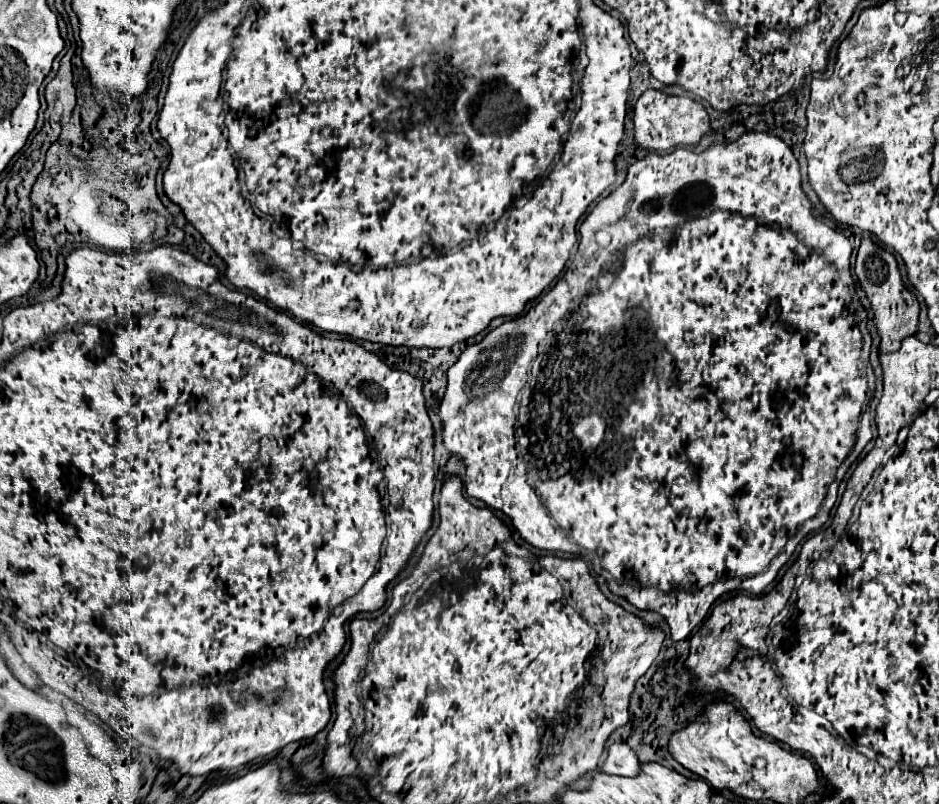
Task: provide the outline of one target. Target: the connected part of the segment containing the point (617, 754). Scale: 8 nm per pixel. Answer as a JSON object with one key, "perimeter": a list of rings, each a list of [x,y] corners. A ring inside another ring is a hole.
{"perimeter":[[[611,744],[603,762],[603,772],[613,776],[637,776],[639,760],[627,744]]]}

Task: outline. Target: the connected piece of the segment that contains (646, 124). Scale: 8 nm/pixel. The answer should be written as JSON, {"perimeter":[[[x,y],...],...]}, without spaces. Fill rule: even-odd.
{"perimeter":[[[647,90],[633,108],[635,122],[635,142],[643,150],[671,150],[679,144],[691,146],[701,140],[701,136],[711,134],[709,116],[705,108],[687,96],[669,96],[659,90]]]}

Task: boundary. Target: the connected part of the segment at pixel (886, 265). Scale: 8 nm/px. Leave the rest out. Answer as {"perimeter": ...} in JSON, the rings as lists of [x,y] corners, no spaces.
{"perimeter":[[[863,238],[857,262],[855,262],[855,276],[861,284],[861,288],[867,292],[867,298],[871,300],[871,310],[875,314],[875,324],[881,334],[881,352],[895,352],[901,348],[901,342],[907,336],[917,334],[917,322],[919,322],[919,306],[909,306],[903,298],[905,282],[899,272],[899,264],[893,252],[885,250],[881,244],[877,246],[873,238]]]}

